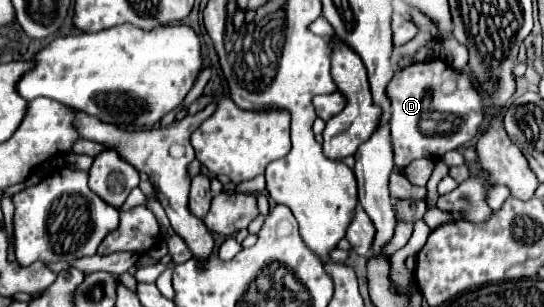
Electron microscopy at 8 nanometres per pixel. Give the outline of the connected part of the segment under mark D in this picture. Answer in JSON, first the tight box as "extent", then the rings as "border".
{"extent":[387,58,485,170],"border":[[[431,58],[427,62],[417,62],[399,70],[391,84],[387,86],[387,94],[391,96],[391,136],[393,136],[393,152],[395,152],[395,166],[405,170],[417,158],[439,158],[449,150],[461,148],[473,142],[485,124],[485,100],[475,86],[473,78],[467,72],[455,72],[443,60]]]}

